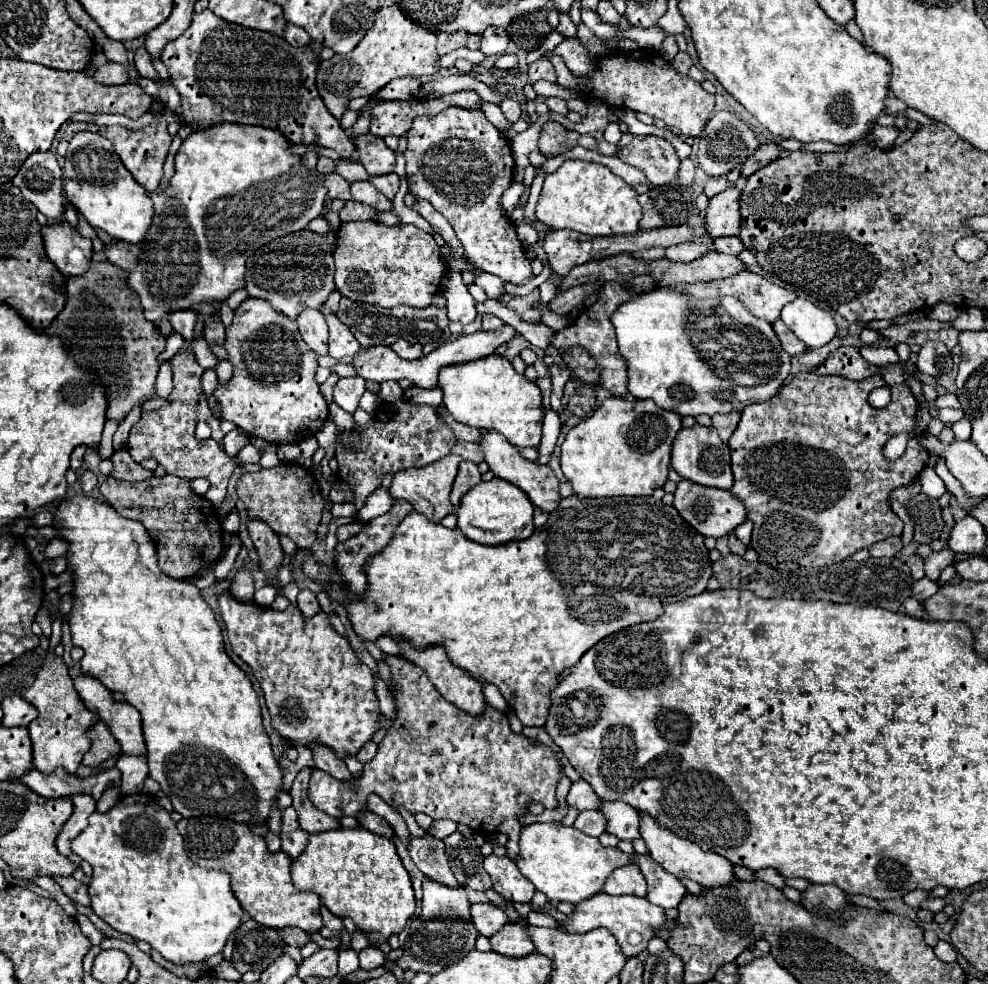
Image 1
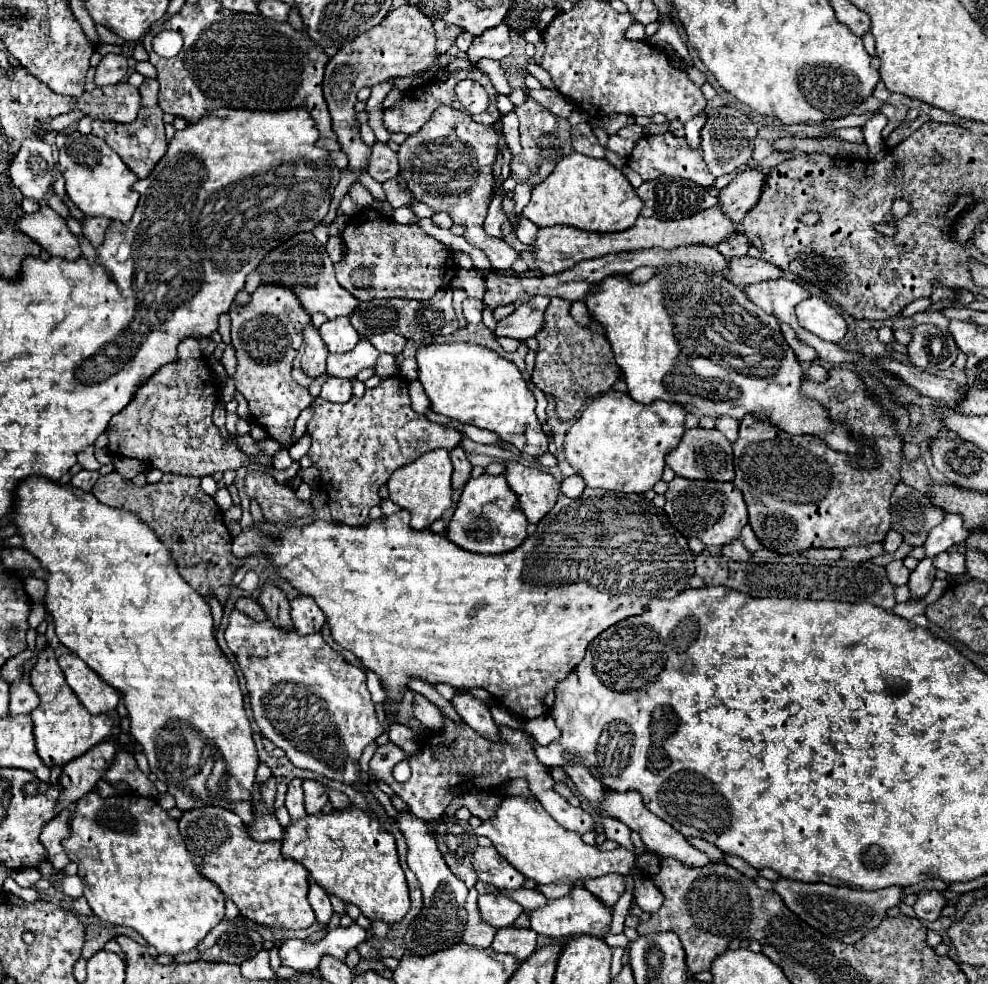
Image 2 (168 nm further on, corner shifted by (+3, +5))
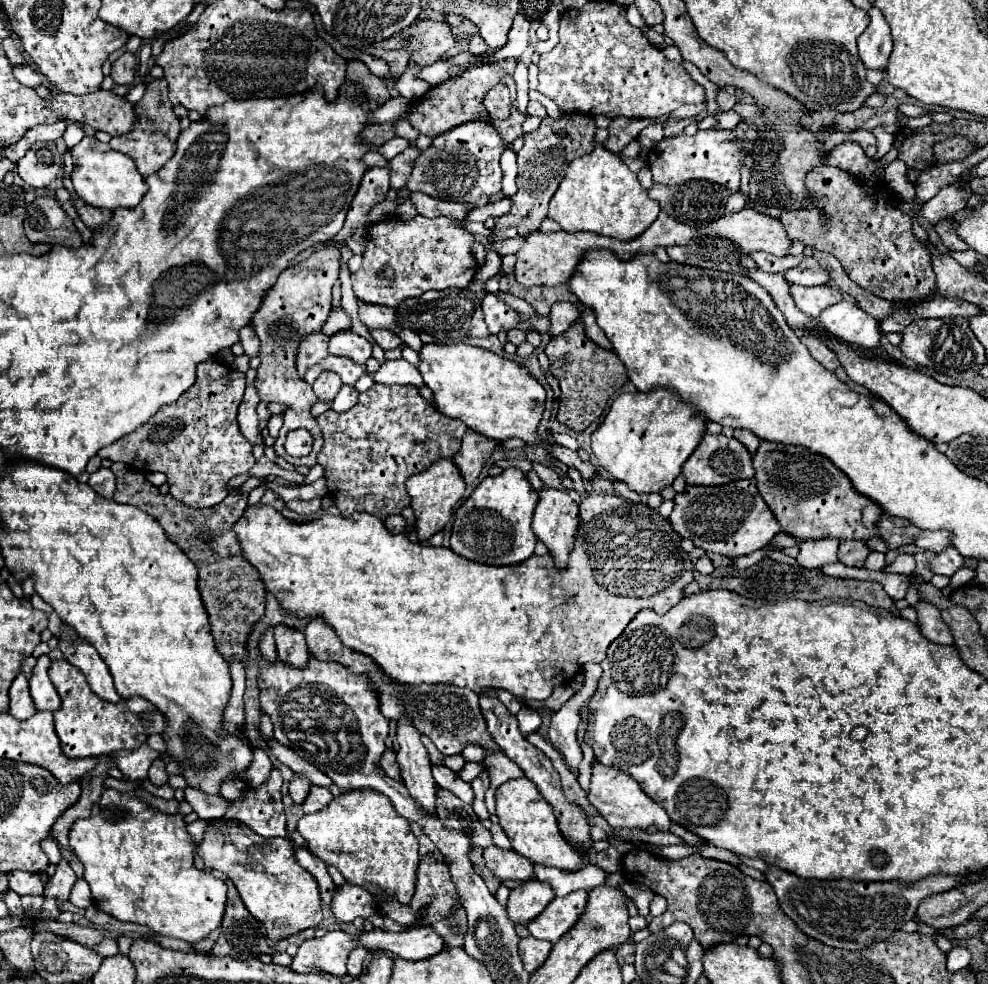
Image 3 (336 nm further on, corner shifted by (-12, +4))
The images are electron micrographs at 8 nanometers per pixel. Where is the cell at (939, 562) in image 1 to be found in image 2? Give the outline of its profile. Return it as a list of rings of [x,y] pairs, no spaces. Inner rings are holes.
[[[923,557],[909,577],[907,585],[911,587],[911,593],[915,599],[921,599],[931,589],[931,583],[933,583],[935,571],[937,571],[933,561],[935,561],[935,557]]]

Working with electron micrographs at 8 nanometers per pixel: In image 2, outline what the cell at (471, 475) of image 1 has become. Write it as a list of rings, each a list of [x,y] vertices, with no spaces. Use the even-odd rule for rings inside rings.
[[[457,447],[451,451],[451,463],[453,463],[453,489],[461,489],[469,477],[471,477],[471,469],[473,465],[469,463],[463,447]]]

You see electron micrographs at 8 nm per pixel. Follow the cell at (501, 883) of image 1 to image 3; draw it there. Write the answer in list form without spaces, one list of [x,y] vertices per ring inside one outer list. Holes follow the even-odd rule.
[[[488,846],[484,850],[486,866],[500,878],[500,880],[520,880],[526,882],[532,878],[532,862],[520,856],[514,850],[502,850],[498,846]]]

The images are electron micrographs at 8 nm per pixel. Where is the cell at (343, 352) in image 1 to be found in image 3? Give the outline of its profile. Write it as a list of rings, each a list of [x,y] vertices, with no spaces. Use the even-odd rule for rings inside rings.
[[[340,332],[340,334],[334,334],[330,338],[330,348],[328,352],[332,356],[344,356],[344,358],[350,358],[354,360],[356,364],[366,364],[366,360],[372,356],[372,344],[354,334],[354,332]]]

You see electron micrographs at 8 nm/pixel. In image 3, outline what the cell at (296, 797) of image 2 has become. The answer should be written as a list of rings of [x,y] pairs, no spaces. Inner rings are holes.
[[[294,774],[294,778],[290,780],[290,788],[288,788],[288,792],[290,792],[290,798],[296,802],[296,804],[300,804],[300,802],[304,802],[304,798],[308,796],[308,790],[310,790],[310,780],[306,778],[306,776],[300,776],[300,774]]]

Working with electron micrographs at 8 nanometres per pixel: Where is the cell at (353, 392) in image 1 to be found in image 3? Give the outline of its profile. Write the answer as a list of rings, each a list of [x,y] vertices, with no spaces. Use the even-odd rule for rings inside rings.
[[[342,386],[342,390],[338,392],[338,396],[332,400],[330,410],[334,412],[346,412],[350,410],[354,404],[358,402],[358,392],[354,386]]]

